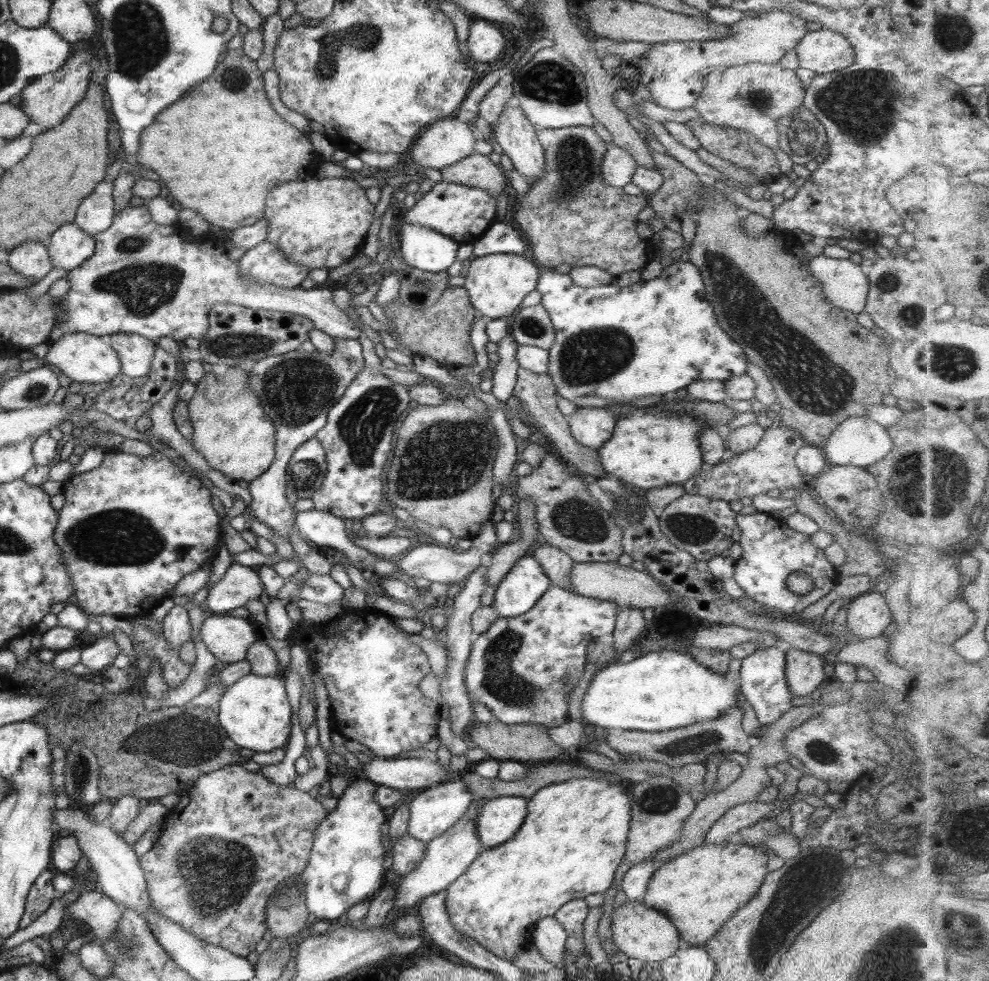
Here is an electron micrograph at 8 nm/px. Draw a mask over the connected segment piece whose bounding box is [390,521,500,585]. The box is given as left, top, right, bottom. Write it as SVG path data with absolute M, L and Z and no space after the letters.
M486 521L483 525L482 525L482 536L476 536L476 538L471 539L471 547L463 552L463 551L458 551L458 550L452 550L449 546L447 545L442 545L440 544L440 546L438 546L438 544L436 544L436 546L430 546L429 544L423 544L423 545L418 545L417 547L414 547L413 549L411 549L410 551L408 551L404 556L399 557L396 560L390 560L390 561L395 561L395 568L397 568L397 570L400 570L400 572L402 574L404 574L404 578L413 578L413 577L420 577L420 578L426 578L426 580L428 580L428 582L442 582L442 584L452 584L452 583L461 583L463 584L464 580L466 580L467 576L473 571L476 570L478 567L482 566L483 563L486 563L486 560L488 558L489 555L491 555L493 553L493 551L500 545L499 540L498 540L498 536L496 535L496 528L494 527L494 522L493 521Z

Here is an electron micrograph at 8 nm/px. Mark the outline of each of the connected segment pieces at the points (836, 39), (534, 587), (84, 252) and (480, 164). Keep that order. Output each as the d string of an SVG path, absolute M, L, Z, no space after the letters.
M826 28L818 31L808 31L796 45L795 50L799 66L806 68L806 70L812 70L815 76L833 75L837 70L842 70L852 65L855 61L854 49L848 40L846 40L846 36Z
M530 552L521 556L497 584L492 606L500 618L516 618L534 608L551 584L536 557Z
M65 222L48 238L47 247L52 264L70 272L78 268L82 262L87 261L94 254L95 237L84 232L76 223Z
M477 152L470 153L466 158L443 168L440 172L444 181L480 188L494 198L500 196L508 184L508 177L499 165L493 163L488 155Z

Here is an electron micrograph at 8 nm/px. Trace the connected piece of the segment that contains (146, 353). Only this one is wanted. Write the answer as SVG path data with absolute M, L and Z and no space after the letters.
M112 334L110 345L120 358L121 373L131 378L151 372L156 345L140 334Z

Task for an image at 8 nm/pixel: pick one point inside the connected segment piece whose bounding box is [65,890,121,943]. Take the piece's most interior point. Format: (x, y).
(101, 913)

